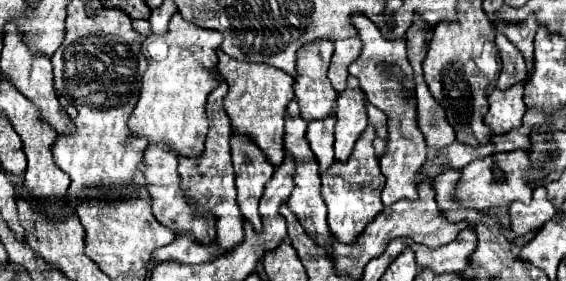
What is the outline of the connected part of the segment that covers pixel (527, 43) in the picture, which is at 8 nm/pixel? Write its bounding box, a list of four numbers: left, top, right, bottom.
[500,20,538,72]

